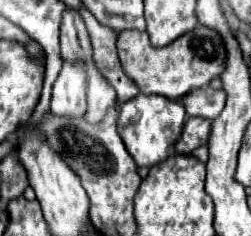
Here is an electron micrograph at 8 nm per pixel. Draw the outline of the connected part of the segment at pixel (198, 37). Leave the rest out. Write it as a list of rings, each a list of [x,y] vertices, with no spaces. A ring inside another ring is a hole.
[[[200,25],[160,49],[148,43],[148,33],[144,31],[120,31],[116,47],[124,73],[144,95],[162,95],[176,101],[192,89],[208,85],[224,71],[224,47],[218,33]]]

